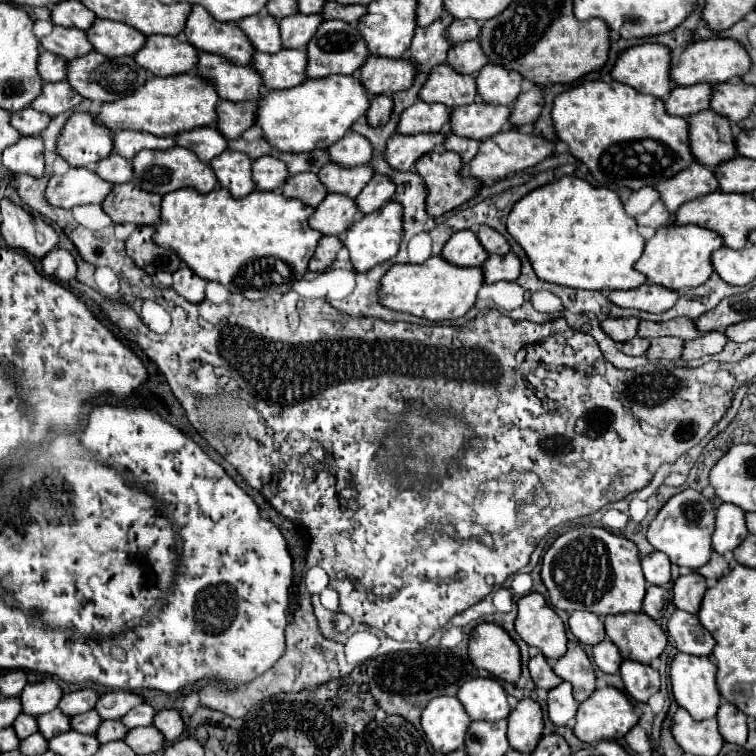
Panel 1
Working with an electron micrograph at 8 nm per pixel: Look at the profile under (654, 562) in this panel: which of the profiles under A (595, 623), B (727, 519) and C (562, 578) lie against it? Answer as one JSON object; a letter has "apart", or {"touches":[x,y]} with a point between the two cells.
{"A":"apart","B":"apart","C":{"touches":[642,572]}}

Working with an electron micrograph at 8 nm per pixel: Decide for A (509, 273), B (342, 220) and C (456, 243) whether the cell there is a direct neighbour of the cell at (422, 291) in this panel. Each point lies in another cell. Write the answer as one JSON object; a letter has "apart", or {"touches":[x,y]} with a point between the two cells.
{"A":{"touches":[481,275]},"B":"apart","C":{"touches":[457,265]}}

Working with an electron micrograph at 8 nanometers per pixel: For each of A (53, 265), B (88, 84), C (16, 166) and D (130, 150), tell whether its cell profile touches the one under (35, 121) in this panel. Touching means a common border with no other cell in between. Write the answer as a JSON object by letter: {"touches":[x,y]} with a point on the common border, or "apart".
{"A":"apart","B":"apart","C":{"touches":[30,135]},"D":"apart"}

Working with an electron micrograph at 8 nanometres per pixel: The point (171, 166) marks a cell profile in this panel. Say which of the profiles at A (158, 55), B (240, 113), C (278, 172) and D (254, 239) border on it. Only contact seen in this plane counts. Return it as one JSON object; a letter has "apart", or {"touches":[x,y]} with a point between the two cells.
{"A":"apart","B":"apart","C":"apart","D":{"touches":[190,187]}}

